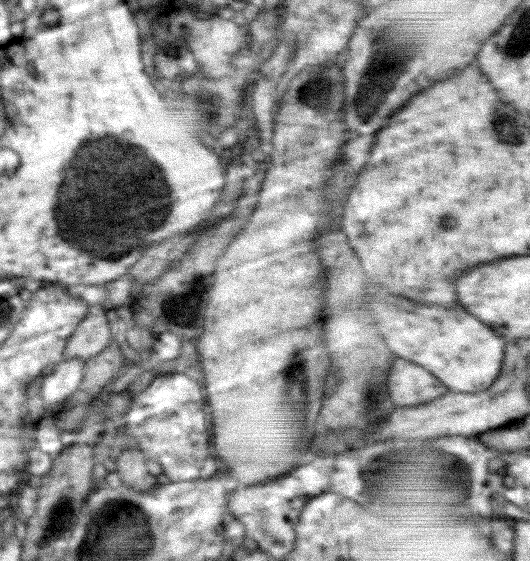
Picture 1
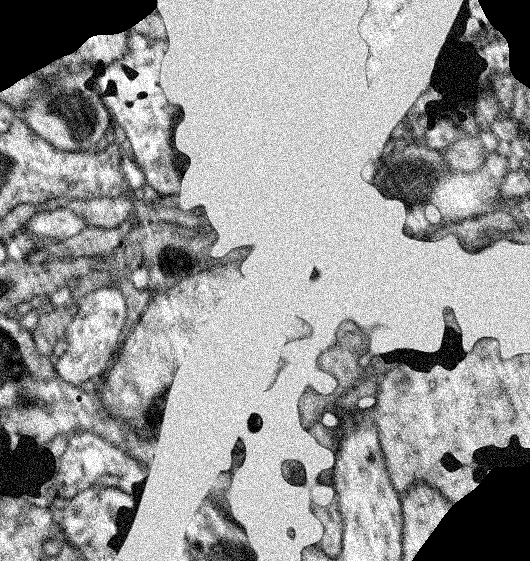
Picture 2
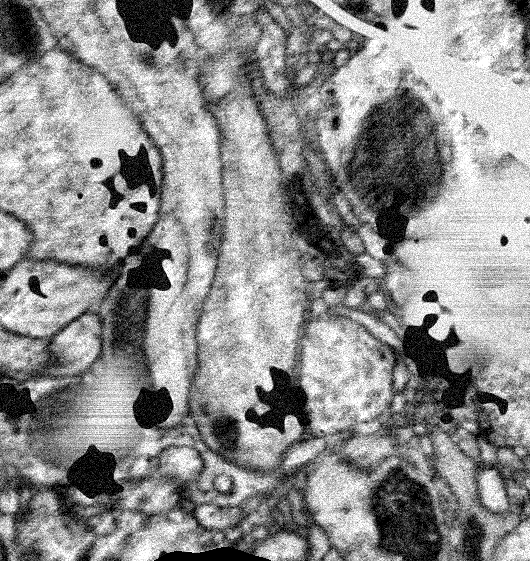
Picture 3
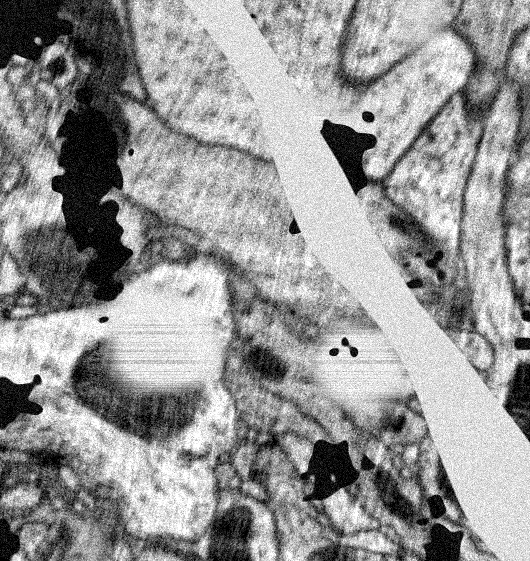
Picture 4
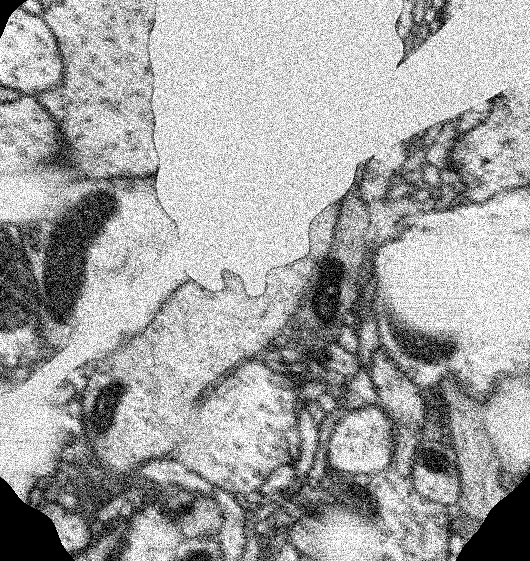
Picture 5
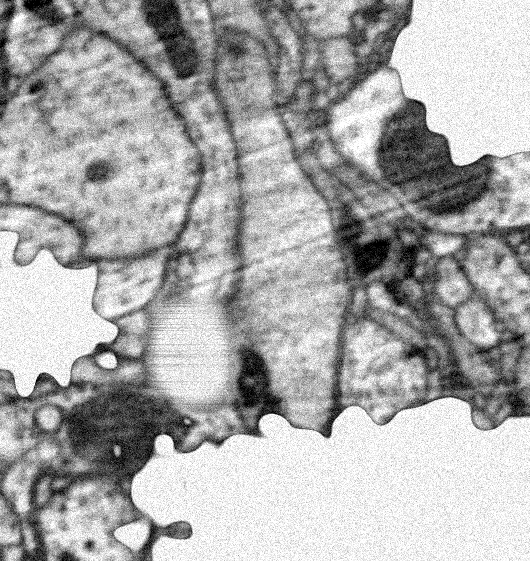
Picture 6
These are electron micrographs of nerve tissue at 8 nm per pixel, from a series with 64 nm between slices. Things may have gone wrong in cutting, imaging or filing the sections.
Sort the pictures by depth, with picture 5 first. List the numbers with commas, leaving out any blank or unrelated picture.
5, 3, 6, 1, 2, 4

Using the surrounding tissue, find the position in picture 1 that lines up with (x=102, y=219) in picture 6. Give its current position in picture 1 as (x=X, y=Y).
(x=443, y=269)

